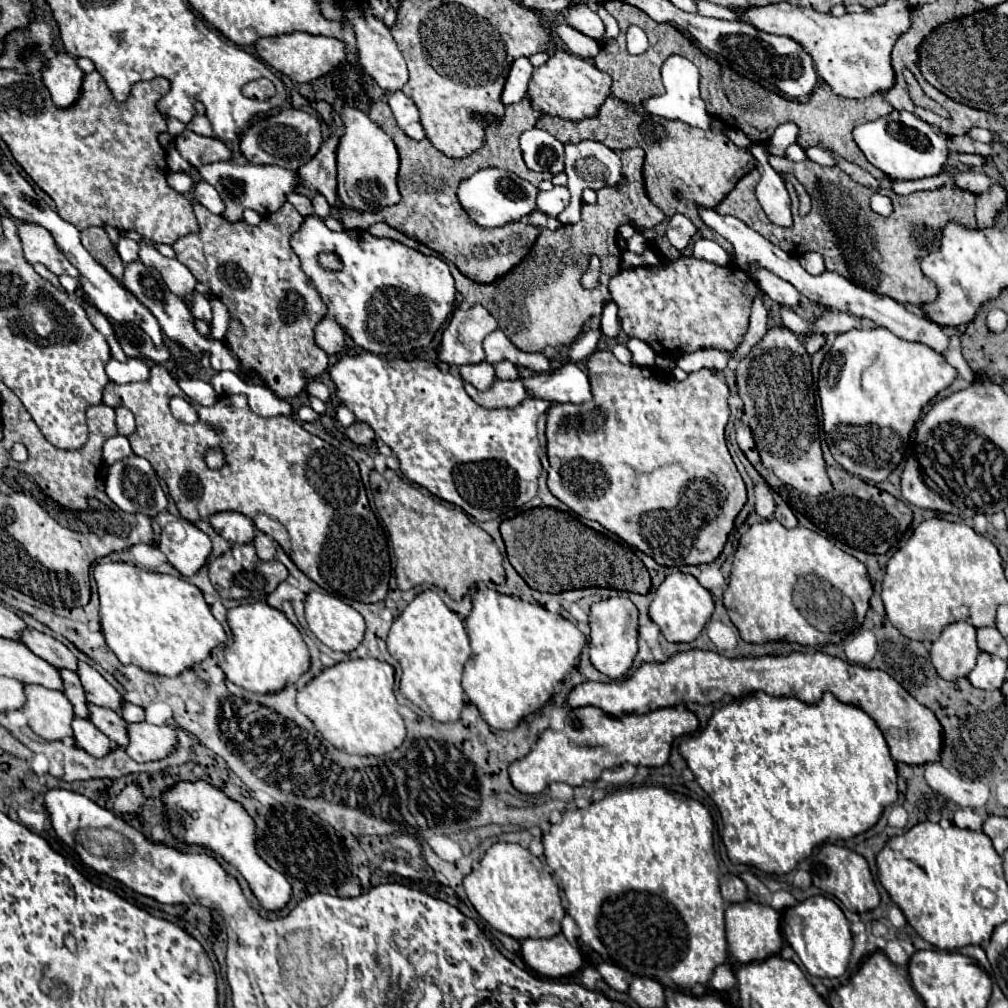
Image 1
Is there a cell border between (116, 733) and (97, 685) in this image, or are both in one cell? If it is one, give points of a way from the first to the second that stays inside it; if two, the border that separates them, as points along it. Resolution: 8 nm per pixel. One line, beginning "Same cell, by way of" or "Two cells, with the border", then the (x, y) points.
Two cells, with the border (87, 702), (95, 703), (100, 707), (108, 707), (108, 709), (113, 709), (118, 712)

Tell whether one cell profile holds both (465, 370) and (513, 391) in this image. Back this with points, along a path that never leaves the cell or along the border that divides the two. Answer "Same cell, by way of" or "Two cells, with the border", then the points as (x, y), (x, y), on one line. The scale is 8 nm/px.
Two cells, with the border (465, 384), (471, 383), (476, 389), (486, 391), (486, 389), (492, 386), (496, 378)

